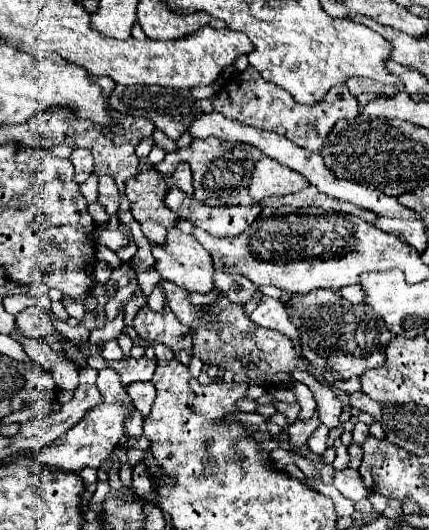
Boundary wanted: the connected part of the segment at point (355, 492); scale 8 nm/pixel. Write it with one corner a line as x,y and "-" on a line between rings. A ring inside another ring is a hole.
344,469
344,471
336,471
334,477
334,487
348,499
352,501
360,501
364,497
368,497
368,489
364,487
360,473
354,469

